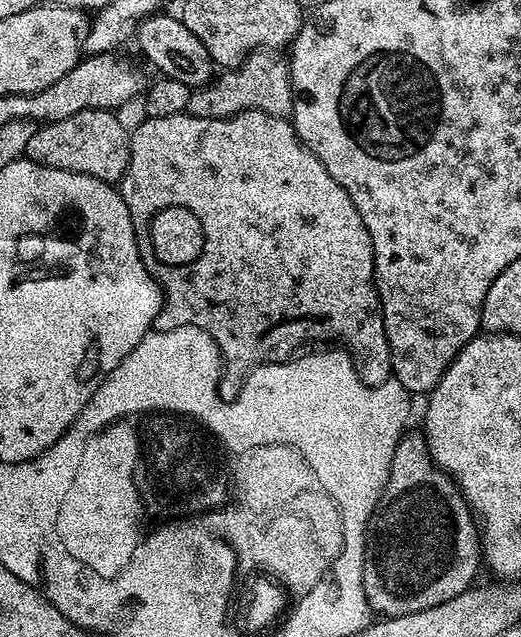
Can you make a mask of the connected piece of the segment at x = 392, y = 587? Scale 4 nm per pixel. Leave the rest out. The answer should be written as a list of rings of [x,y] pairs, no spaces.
[[[416,433],[405,434],[401,439],[398,449],[394,453],[394,461],[390,469],[390,477],[386,481],[386,489],[374,509],[374,513],[368,522],[368,541],[364,545],[364,592],[368,598],[368,606],[377,616],[391,617],[393,615],[405,615],[406,613],[418,613],[427,607],[442,605],[442,601],[450,601],[450,597],[458,597],[458,593],[469,590],[473,586],[472,578],[476,575],[476,570],[482,567],[482,544],[480,541],[480,532],[478,530],[477,520],[472,514],[472,508],[464,499],[456,482],[447,471],[436,466],[432,459],[432,454],[428,452],[428,444],[423,434]]]

